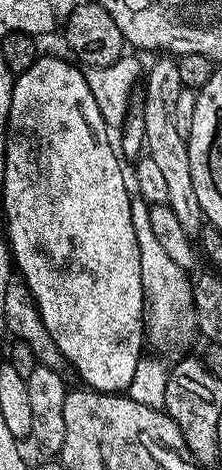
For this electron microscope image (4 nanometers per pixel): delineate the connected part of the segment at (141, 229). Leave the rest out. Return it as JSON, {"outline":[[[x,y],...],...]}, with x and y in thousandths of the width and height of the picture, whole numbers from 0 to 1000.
{"outline":[[[622,411],[595,413],[590,457],[631,530],[631,589],[649,615],[649,696],[658,732],[703,755],[775,777],[856,747],[869,713],[887,709],[887,660],[874,655],[865,591],[716,519],[680,485],[676,434]]]}

